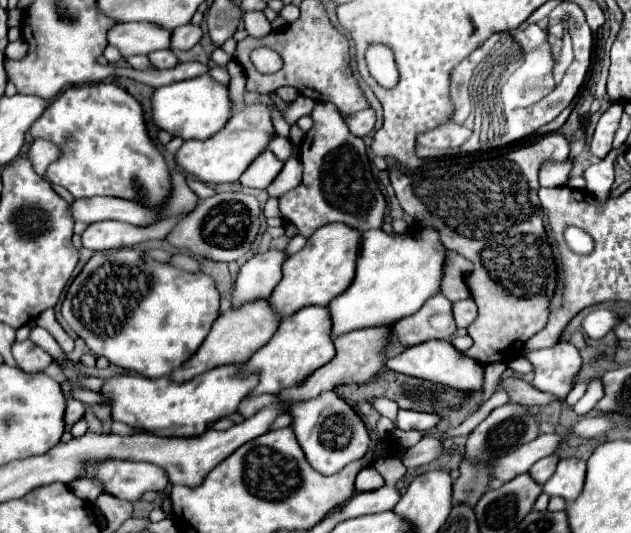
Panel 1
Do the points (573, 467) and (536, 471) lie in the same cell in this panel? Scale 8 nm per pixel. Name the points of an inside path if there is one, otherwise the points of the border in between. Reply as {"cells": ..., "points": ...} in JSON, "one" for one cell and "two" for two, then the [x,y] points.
{"cells":"two","points":[[544,485],[551,479],[551,476],[553,476],[553,474],[555,473],[558,463],[560,462],[560,459]]}

